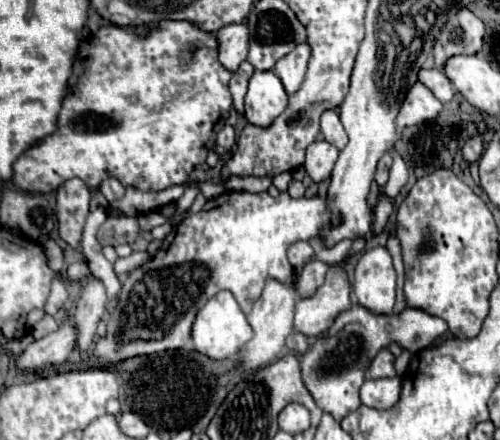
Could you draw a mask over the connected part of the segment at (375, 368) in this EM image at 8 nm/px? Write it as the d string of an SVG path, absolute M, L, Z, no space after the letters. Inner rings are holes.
M380 349L374 361L370 363L368 369L372 379L382 379L382 377L394 377L394 355L388 349Z

